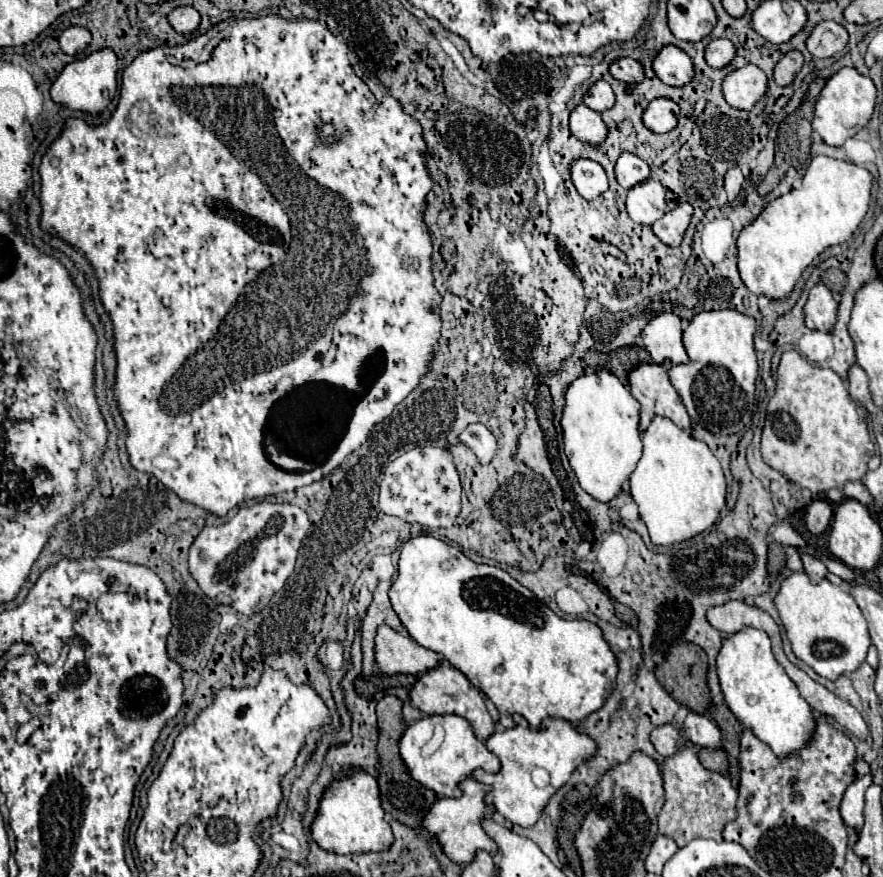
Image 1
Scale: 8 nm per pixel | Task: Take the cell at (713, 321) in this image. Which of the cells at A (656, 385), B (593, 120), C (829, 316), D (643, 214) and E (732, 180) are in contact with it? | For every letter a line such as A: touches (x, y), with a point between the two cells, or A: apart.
A: touches (679, 396)
B: apart
C: apart
D: apart
E: apart

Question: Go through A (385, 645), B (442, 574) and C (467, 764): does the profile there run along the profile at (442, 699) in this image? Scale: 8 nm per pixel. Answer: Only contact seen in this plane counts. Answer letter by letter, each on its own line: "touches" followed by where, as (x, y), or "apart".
A: touches (431, 669)
B: touches (470, 682)
C: touches (463, 718)

